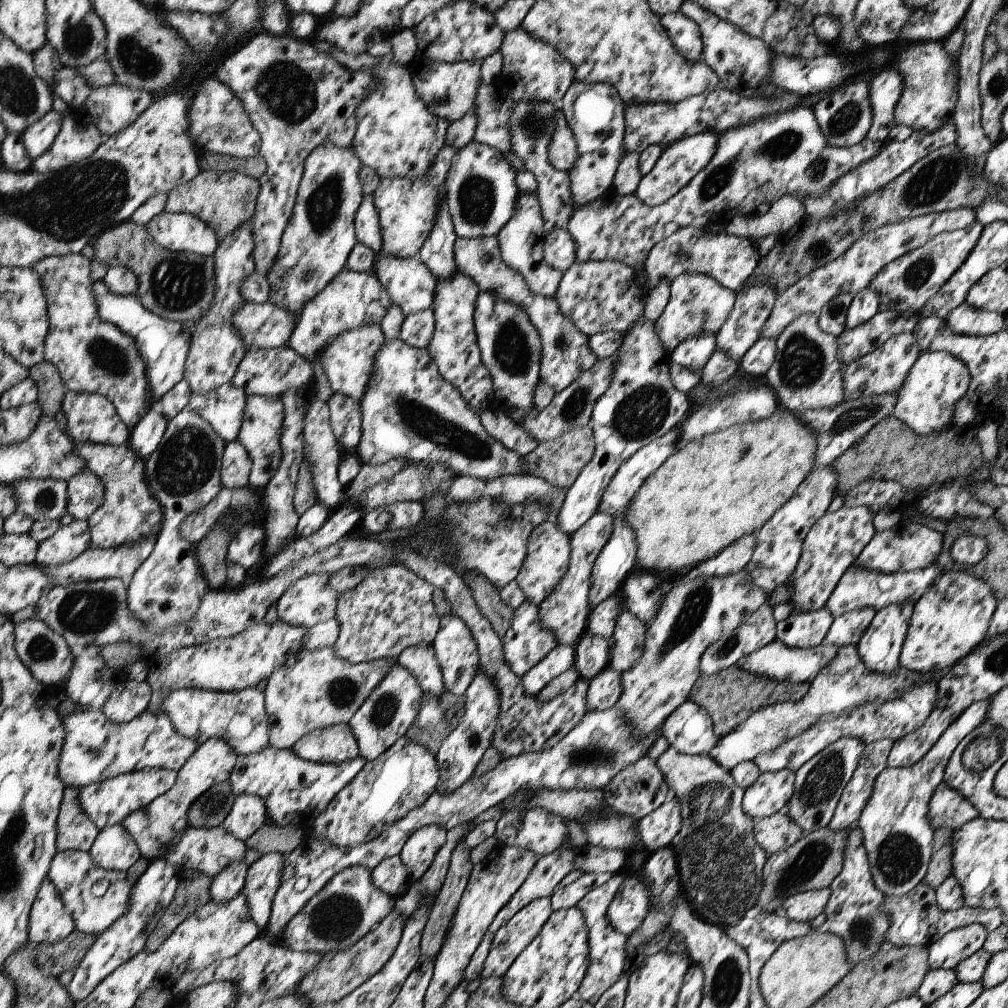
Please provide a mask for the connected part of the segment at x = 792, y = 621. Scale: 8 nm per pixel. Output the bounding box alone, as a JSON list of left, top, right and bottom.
[776,606,834,649]

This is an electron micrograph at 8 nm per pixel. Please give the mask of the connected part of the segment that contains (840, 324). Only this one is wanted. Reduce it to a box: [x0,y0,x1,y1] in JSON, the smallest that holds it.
[818,292,852,336]

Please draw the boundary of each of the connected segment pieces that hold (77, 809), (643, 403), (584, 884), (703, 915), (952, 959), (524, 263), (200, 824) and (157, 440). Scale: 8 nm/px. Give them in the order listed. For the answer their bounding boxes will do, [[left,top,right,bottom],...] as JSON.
[[58,786,98,852],[557,316,688,537],[551,873,612,912],[657,747,767,930],[927,923,987,970],[497,192,563,297],[188,781,235,828],[128,406,167,460]]

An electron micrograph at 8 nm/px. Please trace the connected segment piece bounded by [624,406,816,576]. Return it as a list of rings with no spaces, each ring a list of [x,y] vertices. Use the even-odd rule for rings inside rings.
[[[779,406],[768,418],[730,426],[688,442],[684,448],[673,453],[628,502],[624,520],[636,534],[638,553],[635,568],[656,576],[666,575],[670,571],[682,572],[686,566],[696,568],[744,534],[757,532],[771,521],[776,510],[791,501],[792,494],[811,474],[814,456],[814,432],[794,412],[783,406]]]

